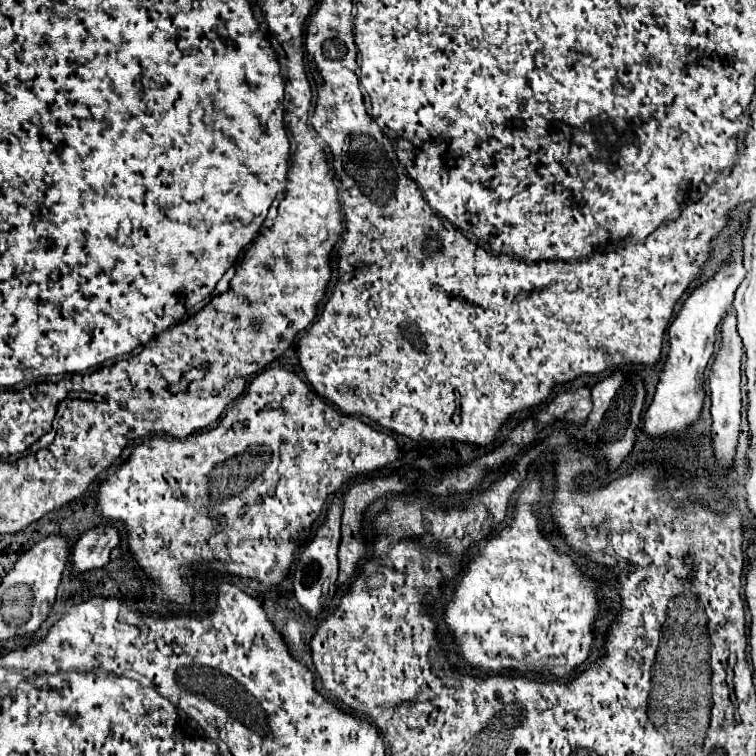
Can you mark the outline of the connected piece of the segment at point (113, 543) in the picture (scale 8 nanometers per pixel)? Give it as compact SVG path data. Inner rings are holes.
M96 526L84 532L72 552L76 572L102 568L110 560L110 552L120 544L120 532L112 526Z

